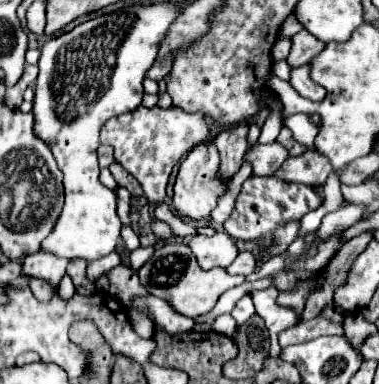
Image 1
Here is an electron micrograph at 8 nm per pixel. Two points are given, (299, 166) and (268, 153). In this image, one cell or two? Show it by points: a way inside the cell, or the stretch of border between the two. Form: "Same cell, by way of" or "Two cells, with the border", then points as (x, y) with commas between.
Two cells, with the border (272, 176), (273, 174), (275, 174), (275, 172), (277, 172), (277, 170), (279, 170), (279, 168), (281, 168), (281, 166), (291, 156)

